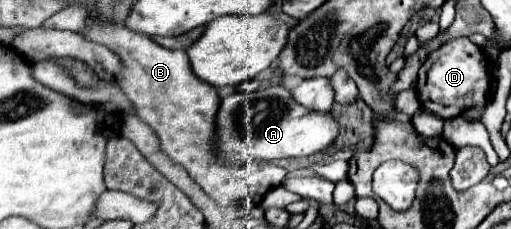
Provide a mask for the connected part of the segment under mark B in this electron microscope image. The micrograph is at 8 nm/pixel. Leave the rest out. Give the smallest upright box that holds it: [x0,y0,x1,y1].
[87,16,287,208]

